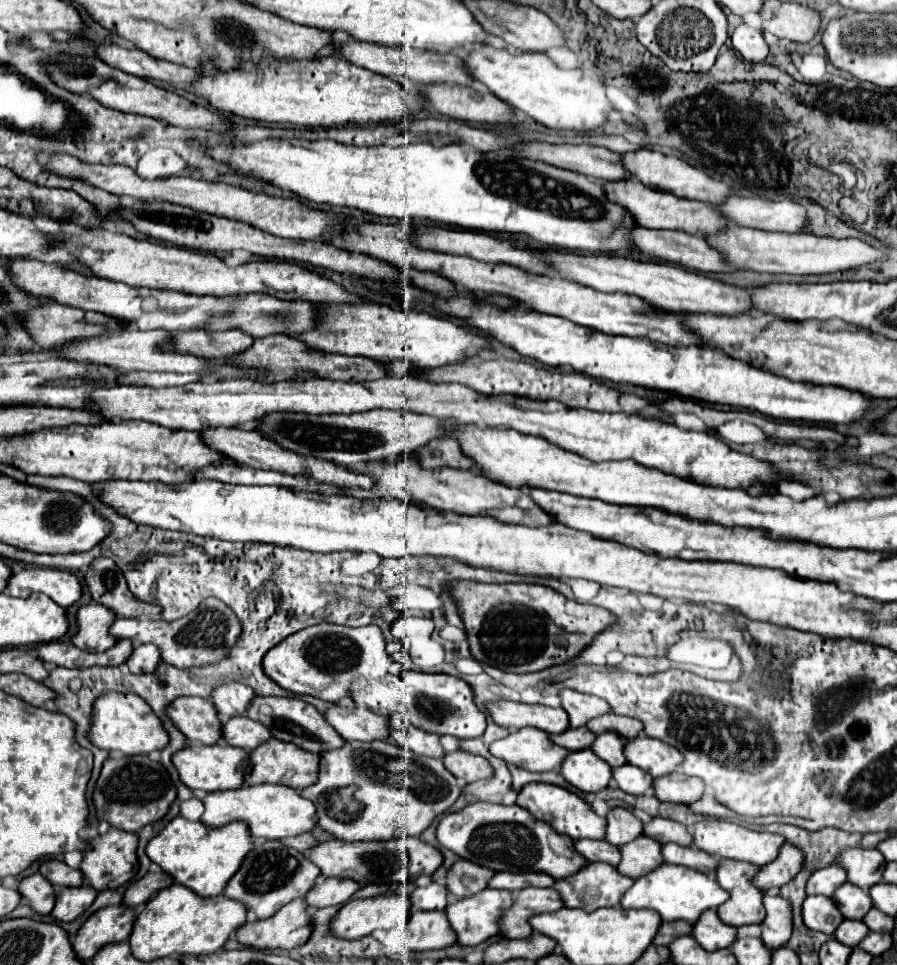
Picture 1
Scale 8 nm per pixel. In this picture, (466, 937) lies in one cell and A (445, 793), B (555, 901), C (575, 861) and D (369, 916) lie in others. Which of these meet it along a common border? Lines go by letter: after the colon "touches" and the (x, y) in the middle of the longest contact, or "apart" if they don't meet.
A: apart
B: touches (503, 914)
C: touches (502, 889)
D: apart

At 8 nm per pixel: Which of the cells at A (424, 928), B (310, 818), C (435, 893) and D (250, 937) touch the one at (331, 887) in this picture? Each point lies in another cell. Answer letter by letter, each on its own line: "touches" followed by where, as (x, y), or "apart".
A: apart
B: apart
C: apart
D: touches (307, 905)

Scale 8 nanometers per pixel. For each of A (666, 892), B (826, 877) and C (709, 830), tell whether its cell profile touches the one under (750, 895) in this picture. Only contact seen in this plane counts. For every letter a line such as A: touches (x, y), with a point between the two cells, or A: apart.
A: touches (723, 889)
B: apart
C: touches (740, 860)

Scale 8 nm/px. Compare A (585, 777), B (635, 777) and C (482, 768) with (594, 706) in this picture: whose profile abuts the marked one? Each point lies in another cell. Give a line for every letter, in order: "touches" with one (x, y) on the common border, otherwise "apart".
A: apart
B: apart
C: apart

